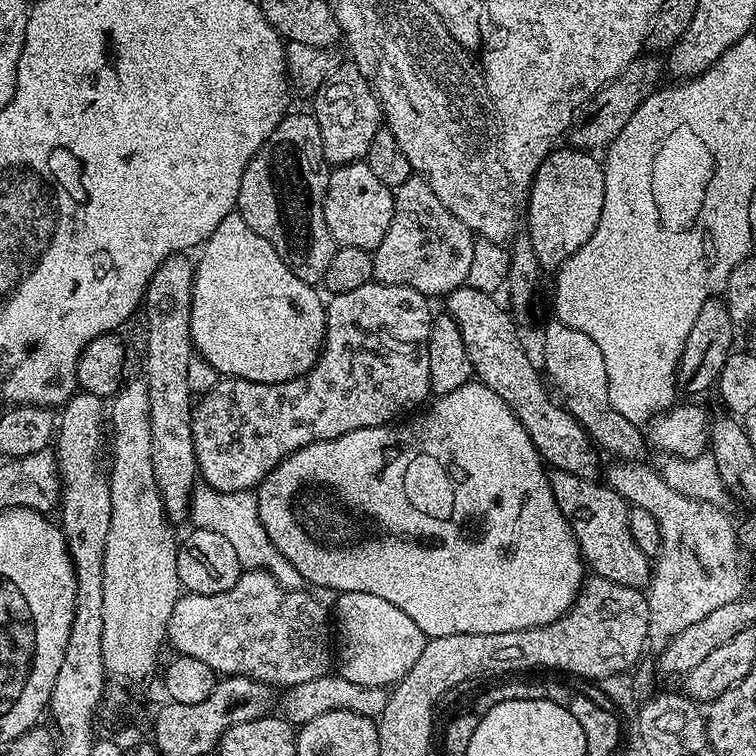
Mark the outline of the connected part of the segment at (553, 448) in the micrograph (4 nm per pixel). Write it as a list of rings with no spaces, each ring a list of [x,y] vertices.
[[[467,286],[455,288],[446,297],[447,315],[452,316],[458,330],[462,330],[462,342],[466,342],[466,354],[472,363],[475,379],[490,386],[490,390],[498,393],[502,402],[510,406],[518,422],[522,422],[526,434],[530,434],[530,442],[538,450],[545,465],[558,472],[578,474],[587,480],[597,479],[602,472],[601,453],[597,445],[562,403],[552,401],[553,393],[544,389],[546,384],[541,373],[538,368],[536,373],[531,358],[520,345],[520,336],[515,332],[517,321],[511,311],[501,301],[500,305],[496,299],[491,292],[474,290]]]

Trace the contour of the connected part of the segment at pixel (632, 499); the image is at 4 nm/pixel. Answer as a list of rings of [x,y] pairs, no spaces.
[[[612,462],[616,464],[607,465],[606,483],[608,487],[614,489],[624,500],[628,501],[629,505],[634,508],[641,508],[647,510],[654,517],[654,522],[658,522],[658,532],[662,534],[662,546],[660,547],[660,553],[654,558],[654,567],[652,570],[652,579],[648,581],[648,587],[646,589],[646,595],[648,598],[648,609],[650,610],[650,626],[648,627],[648,648],[653,653],[659,654],[660,651],[678,634],[682,634],[682,630],[686,630],[686,626],[690,626],[695,620],[701,620],[706,618],[706,614],[712,613],[714,610],[718,610],[718,606],[726,606],[730,602],[735,600],[745,599],[746,593],[744,592],[748,588],[748,576],[744,573],[744,564],[740,561],[742,557],[742,549],[738,539],[738,528],[732,520],[723,511],[725,510],[719,504],[711,504],[710,502],[702,502],[701,500],[695,500],[690,498],[686,494],[682,494],[678,490],[670,490],[670,486],[666,486],[663,475],[659,471],[646,465],[646,462]]]

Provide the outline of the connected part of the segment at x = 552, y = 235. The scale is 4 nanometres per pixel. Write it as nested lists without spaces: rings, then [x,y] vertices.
[[[564,147],[553,149],[543,160],[526,196],[526,230],[530,234],[531,246],[541,269],[550,272],[559,269],[589,240],[597,229],[605,202],[603,163],[598,158],[596,160],[593,153]]]

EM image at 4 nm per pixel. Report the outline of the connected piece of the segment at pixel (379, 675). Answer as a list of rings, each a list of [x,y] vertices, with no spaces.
[[[341,592],[335,597],[334,628],[340,631],[340,668],[338,674],[350,682],[358,682],[358,686],[378,686],[388,688],[400,683],[403,676],[418,662],[418,654],[424,649],[425,634],[414,626],[414,622],[398,606],[376,597],[374,594],[358,594],[357,592]]]

